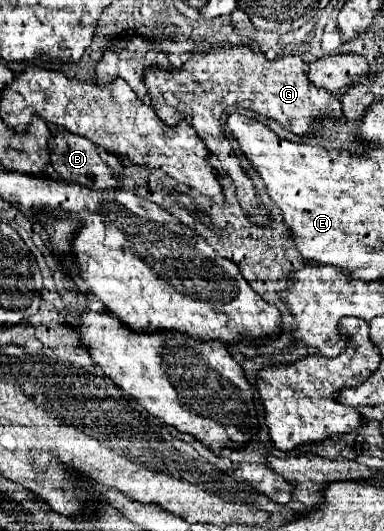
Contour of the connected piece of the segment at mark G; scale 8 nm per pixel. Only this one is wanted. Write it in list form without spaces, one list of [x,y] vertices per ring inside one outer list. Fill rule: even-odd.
[[[215,45],[207,53],[191,53],[187,63],[183,63],[183,69],[175,69],[173,73],[169,73],[165,69],[153,67],[145,75],[147,93],[151,97],[151,107],[155,109],[157,117],[171,127],[175,127],[181,119],[191,121],[205,145],[219,157],[225,173],[235,181],[243,213],[247,213],[249,209],[255,211],[251,215],[251,221],[255,225],[267,225],[271,213],[255,197],[255,185],[241,167],[241,159],[237,159],[237,155],[223,155],[223,147],[227,145],[227,141],[221,125],[221,115],[227,107],[243,107],[257,115],[275,119],[283,129],[291,131],[297,137],[313,135],[311,125],[315,121],[325,117],[341,119],[343,115],[339,99],[335,99],[335,95],[327,93],[325,89],[315,87],[307,79],[307,69],[307,63],[303,63],[303,59],[297,55],[267,61],[265,55],[245,47],[225,49]],[[207,139],[215,139],[219,143],[207,143]]]

